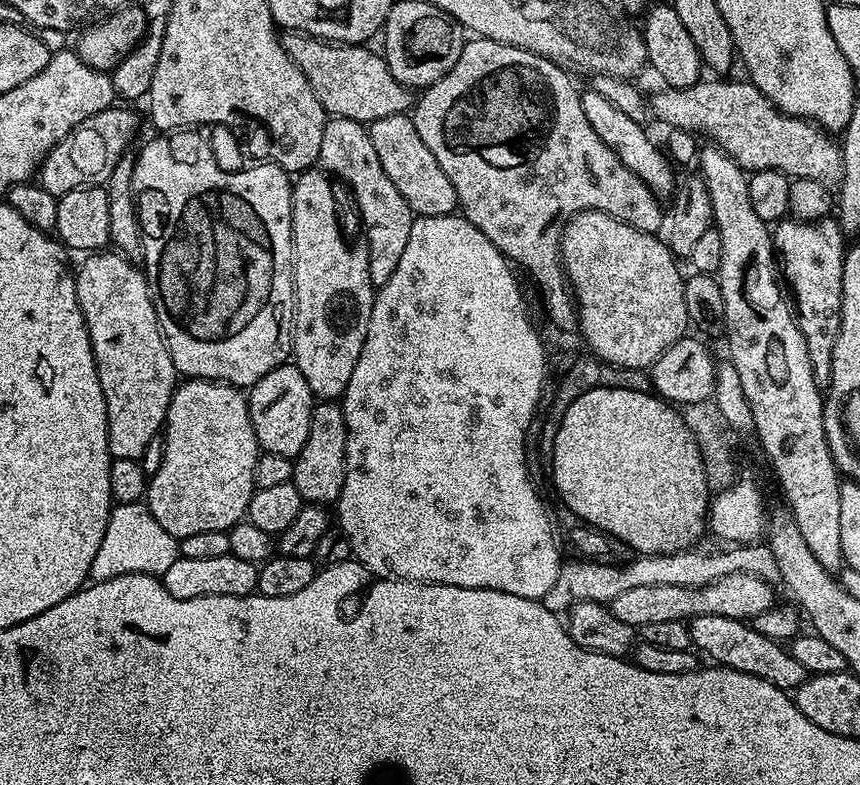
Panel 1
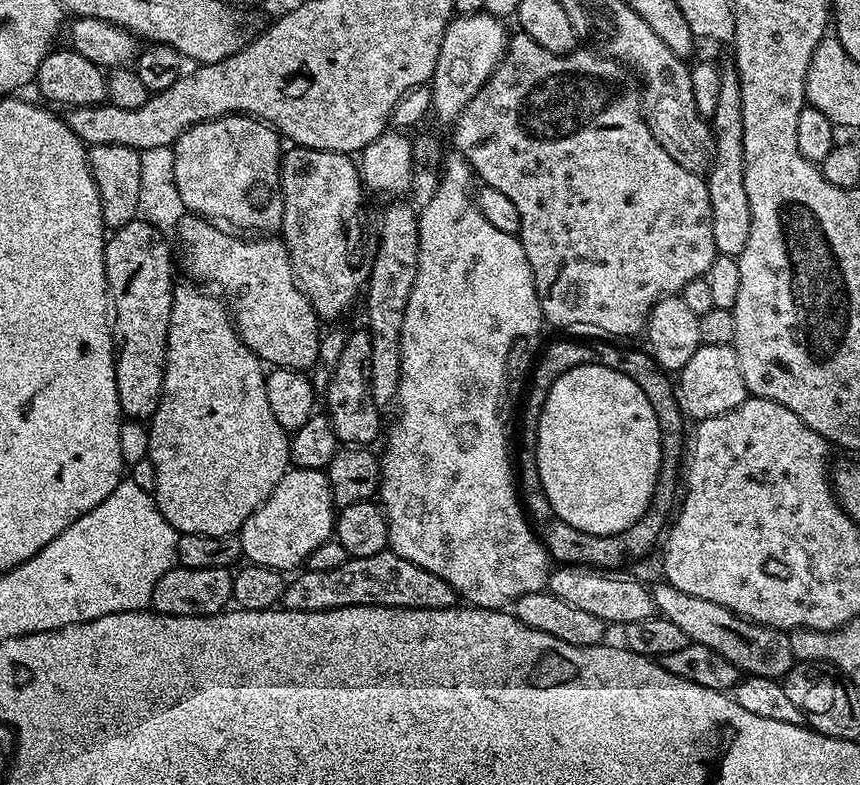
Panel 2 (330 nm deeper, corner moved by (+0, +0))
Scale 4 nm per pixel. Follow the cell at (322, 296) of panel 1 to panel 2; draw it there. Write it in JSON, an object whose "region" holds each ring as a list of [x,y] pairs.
{"region":[[[292,146],[280,161],[280,193],[284,199],[282,239],[288,248],[292,273],[304,296],[312,304],[321,321],[336,320],[357,299],[352,293],[352,280],[358,272],[348,272],[354,260],[344,260],[344,220],[352,208],[362,208],[362,181],[357,161],[347,152],[327,152]]]}

